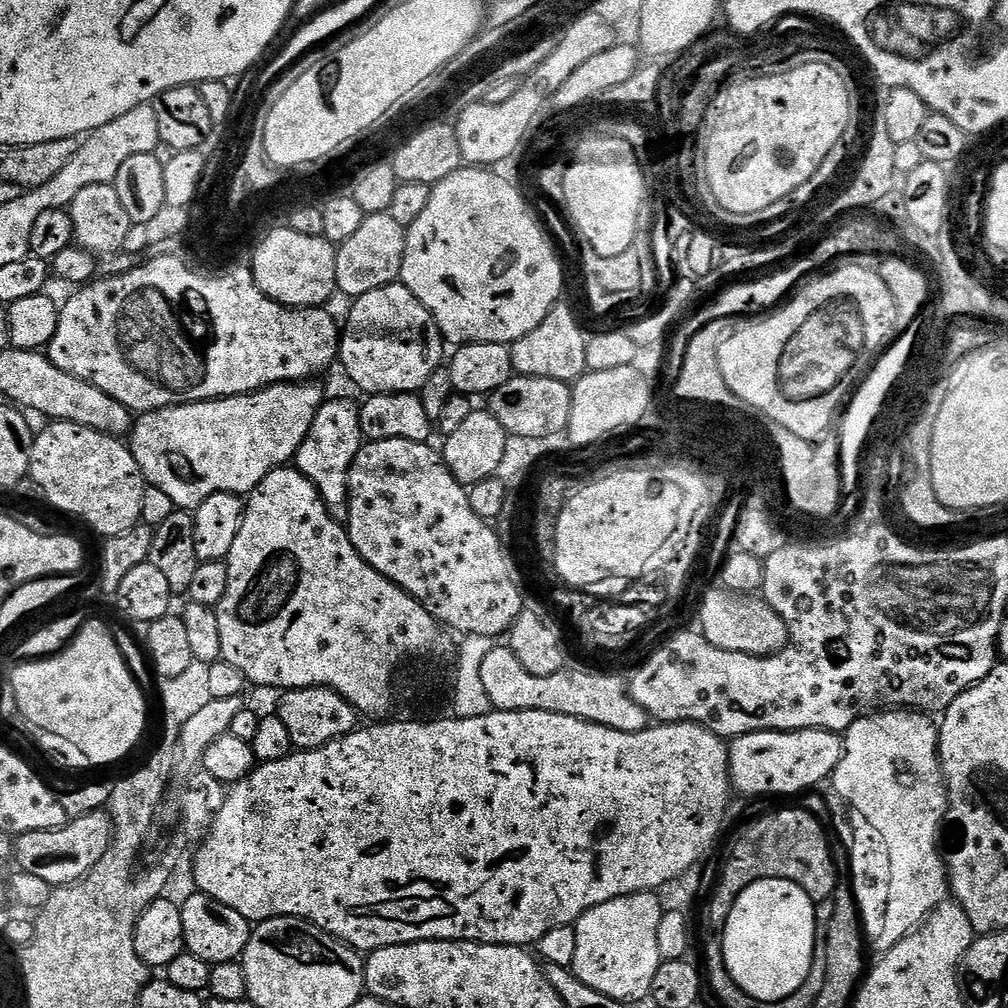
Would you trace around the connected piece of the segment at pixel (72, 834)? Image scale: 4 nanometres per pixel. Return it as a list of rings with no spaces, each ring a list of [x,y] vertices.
[[[107,811],[88,812],[85,816],[69,819],[64,828],[27,832],[14,840],[14,864],[26,874],[35,874],[42,882],[61,888],[82,879],[106,852],[112,841],[112,817]]]

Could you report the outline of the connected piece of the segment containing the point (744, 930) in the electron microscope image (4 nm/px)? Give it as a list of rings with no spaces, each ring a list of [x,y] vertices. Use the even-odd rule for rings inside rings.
[[[756,880],[734,902],[724,924],[724,961],[734,982],[757,1002],[775,1005],[786,999],[814,970],[818,960],[817,905],[794,882]]]

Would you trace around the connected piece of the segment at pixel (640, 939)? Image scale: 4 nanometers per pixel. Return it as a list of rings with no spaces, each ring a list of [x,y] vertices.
[[[635,892],[586,910],[574,925],[576,941],[570,970],[598,994],[625,1002],[647,1001],[652,994],[654,974],[658,974],[662,963],[656,920],[656,908],[661,903],[656,892]]]

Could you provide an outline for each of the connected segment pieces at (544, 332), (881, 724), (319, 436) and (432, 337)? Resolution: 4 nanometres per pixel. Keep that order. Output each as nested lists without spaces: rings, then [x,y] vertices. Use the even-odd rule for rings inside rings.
[[[557,302],[546,314],[546,318],[530,334],[518,338],[510,346],[512,350],[512,370],[517,376],[534,378],[554,378],[565,382],[575,382],[584,375],[586,369],[586,333],[580,329],[576,316],[564,305]]]
[[[881,710],[874,712],[870,716],[862,716],[859,720],[855,720],[848,731],[843,733],[842,739],[844,742],[844,753],[838,762],[838,766],[832,771],[830,784],[836,787],[837,797],[840,800],[851,801],[851,805],[859,808],[860,812],[880,832],[884,833],[884,839],[888,840],[888,848],[891,848],[892,853],[892,879],[891,879],[891,903],[887,916],[887,928],[884,928],[883,940],[880,940],[881,953],[889,952],[894,946],[898,946],[898,942],[902,942],[902,938],[906,938],[912,932],[923,924],[924,919],[936,909],[940,904],[945,903],[949,899],[950,889],[948,887],[948,869],[944,867],[944,859],[942,857],[942,825],[944,816],[948,813],[948,791],[944,785],[944,775],[940,769],[940,733],[937,725],[932,724],[933,717],[931,715],[917,712],[915,710]]]
[[[325,399],[324,405],[314,414],[310,434],[296,455],[294,466],[318,490],[328,512],[336,520],[348,519],[348,475],[354,458],[358,458],[366,441],[360,426],[360,409],[348,400]]]
[[[399,282],[370,290],[370,294],[355,297],[351,304],[348,325],[343,325],[340,337],[339,367],[344,367],[345,374],[364,394],[419,393],[423,384],[441,367],[446,349],[426,306]]]

